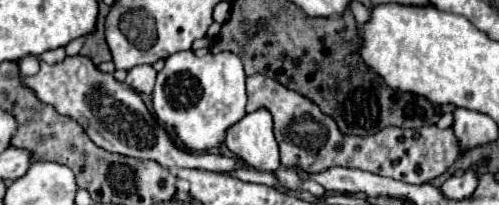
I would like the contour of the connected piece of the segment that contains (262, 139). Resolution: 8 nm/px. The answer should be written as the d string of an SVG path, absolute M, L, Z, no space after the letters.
M261 107L247 113L225 133L225 145L237 157L245 157L253 169L275 171L279 167L279 149L273 137L271 113Z

